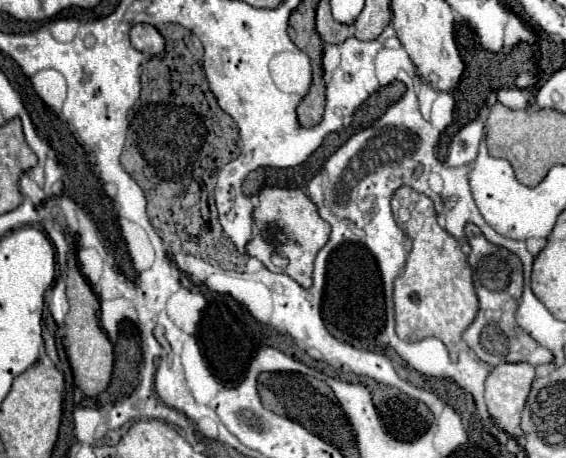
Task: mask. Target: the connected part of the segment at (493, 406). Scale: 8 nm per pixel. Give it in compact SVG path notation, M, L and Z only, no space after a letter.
M519 362L493 368L485 382L485 402L489 414L497 420L501 430L505 430L515 440L523 440L519 422L533 378L535 368L527 362Z

